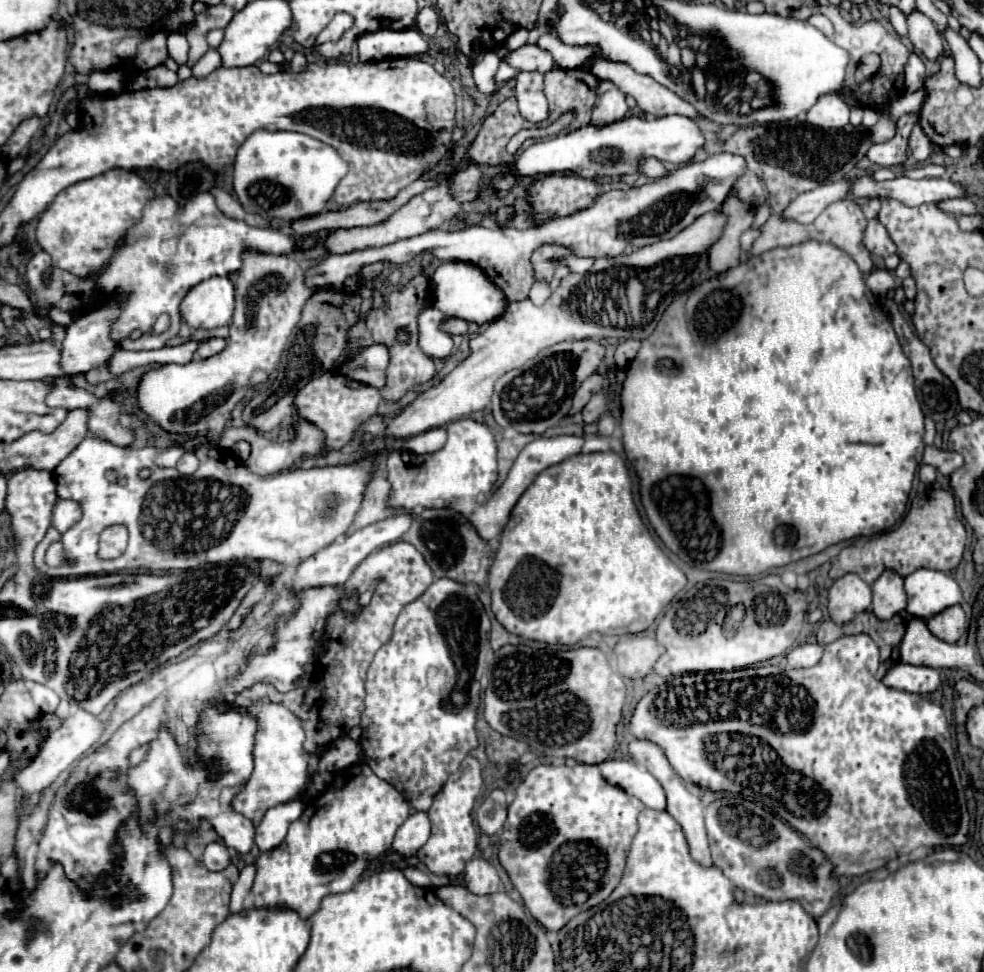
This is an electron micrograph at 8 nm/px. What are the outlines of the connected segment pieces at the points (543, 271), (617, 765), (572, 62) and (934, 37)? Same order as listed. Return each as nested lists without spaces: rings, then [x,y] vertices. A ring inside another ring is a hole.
[[[544,244],[532,252],[532,268],[534,268],[534,278],[538,282],[550,284],[554,270],[558,266],[564,266],[564,258],[574,256],[572,248],[564,248],[560,244]]]
[[[606,760],[600,764],[600,772],[610,784],[616,784],[642,800],[644,806],[652,810],[666,808],[666,796],[660,782],[644,766],[626,760]]]
[[[542,34],[540,40],[538,40],[538,46],[548,50],[552,54],[552,58],[556,60],[556,64],[564,70],[572,70],[572,68],[580,66],[596,50],[594,46],[568,46],[568,44],[562,44],[552,34]]]
[[[916,10],[910,16],[906,16],[906,22],[908,22],[908,38],[914,44],[916,52],[920,52],[926,60],[936,62],[942,56],[944,46],[942,36],[932,24],[932,20]]]

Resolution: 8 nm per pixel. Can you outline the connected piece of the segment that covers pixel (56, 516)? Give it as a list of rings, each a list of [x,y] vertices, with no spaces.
[[[58,500],[52,512],[52,526],[58,532],[66,532],[70,526],[74,526],[80,520],[80,504],[76,500]]]

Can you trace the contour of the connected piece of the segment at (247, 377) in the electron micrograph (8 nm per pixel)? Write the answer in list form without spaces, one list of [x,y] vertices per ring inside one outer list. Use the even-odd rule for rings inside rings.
[[[246,250],[236,282],[236,310],[226,350],[184,366],[164,364],[144,372],[136,388],[138,408],[166,432],[184,434],[188,438],[198,434],[218,438],[246,390],[264,382],[278,366],[284,344],[298,324],[306,300],[314,292],[304,284],[302,274],[300,264],[286,254]]]

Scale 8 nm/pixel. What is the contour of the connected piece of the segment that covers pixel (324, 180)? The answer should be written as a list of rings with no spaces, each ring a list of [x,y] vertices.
[[[254,132],[236,154],[234,162],[234,192],[238,184],[240,204],[260,216],[280,220],[300,220],[322,212],[336,184],[348,172],[348,164],[340,154],[300,132]]]

